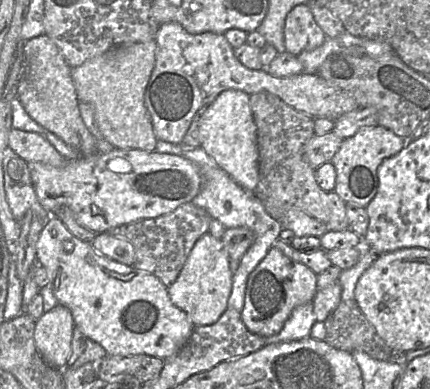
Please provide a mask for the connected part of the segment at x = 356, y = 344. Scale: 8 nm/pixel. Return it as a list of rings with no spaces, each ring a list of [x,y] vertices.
[[[355,300],[340,302],[323,322],[326,327],[324,341],[330,346],[348,351],[363,351],[373,359],[397,363],[405,367],[406,352],[391,348],[377,334]]]

